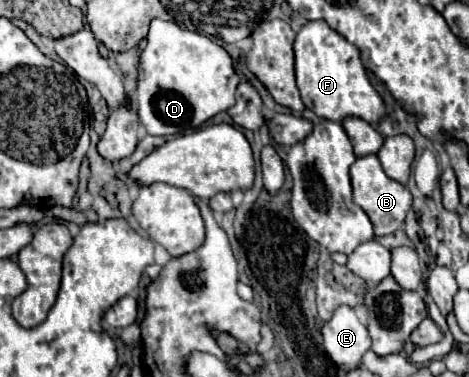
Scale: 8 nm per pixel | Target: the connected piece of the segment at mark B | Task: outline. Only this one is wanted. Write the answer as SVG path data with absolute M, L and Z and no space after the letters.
M377 155L359 157L351 165L351 185L353 185L353 201L367 213L377 237L389 235L403 227L405 215L411 209L411 193L401 183L397 183L385 175Z

